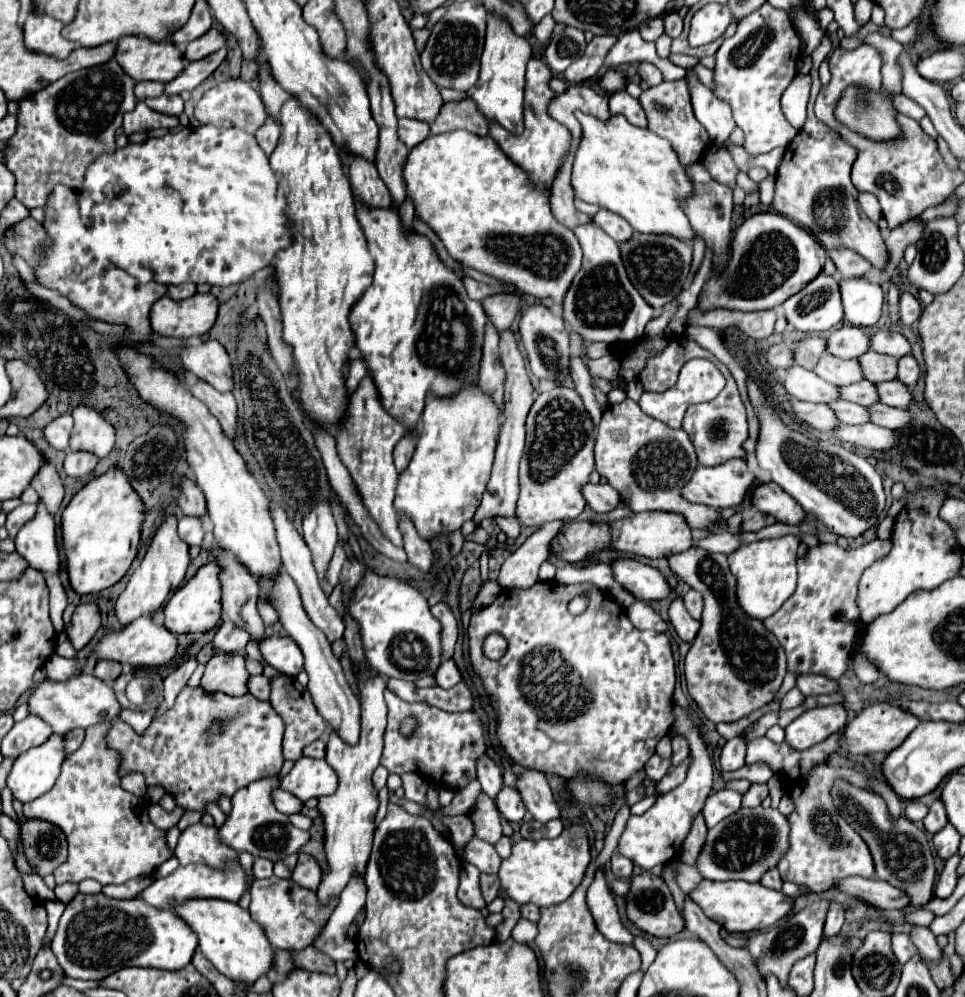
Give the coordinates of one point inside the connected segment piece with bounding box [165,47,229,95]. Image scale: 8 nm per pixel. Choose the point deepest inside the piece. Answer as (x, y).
(196, 72)

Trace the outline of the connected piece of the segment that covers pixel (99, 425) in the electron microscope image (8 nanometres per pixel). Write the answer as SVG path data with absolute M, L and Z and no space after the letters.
M79 405L73 409L75 429L69 441L73 451L93 451L99 459L103 459L115 443L113 425L93 407Z

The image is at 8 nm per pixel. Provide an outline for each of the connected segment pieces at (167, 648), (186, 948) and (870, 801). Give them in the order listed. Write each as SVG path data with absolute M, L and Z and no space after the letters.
M147 615L147 617L135 619L129 627L123 627L121 631L103 637L99 641L99 645L95 647L95 653L93 653L91 661L89 661L89 669L95 667L97 659L115 659L119 663L131 663L133 667L153 667L153 669L159 669L159 667L165 667L165 665L169 665L173 661L173 657L177 653L177 645L179 645L177 635L167 631L163 625L157 625Z
M77 893L61 915L51 949L57 955L67 977L101 981L125 967L155 967L181 969L191 961L197 947L197 937L189 925L169 909L149 907L143 899L117 901L103 893Z
M837 783L837 787L833 789L833 799L837 803L837 809L841 811L841 817L845 817L869 845L875 859L877 877L905 891L911 901L909 905L923 907L925 903L929 903L935 889L935 861L925 833L917 829L907 817L891 819L883 797L877 793L849 787L849 783Z

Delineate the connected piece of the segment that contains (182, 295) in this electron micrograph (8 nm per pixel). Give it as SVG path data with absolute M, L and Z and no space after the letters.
M183 283L183 285L169 285L167 287L167 295L175 301L181 301L181 299L187 299L189 295L195 293L195 283Z

